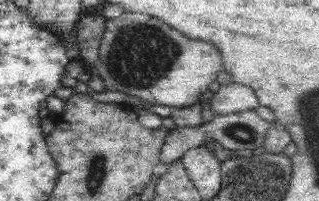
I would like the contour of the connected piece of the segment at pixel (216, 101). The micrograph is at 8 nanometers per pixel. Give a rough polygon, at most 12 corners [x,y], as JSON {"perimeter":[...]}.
{"perimeter":[[222,85],[209,104],[215,115],[245,112],[261,106],[252,89]]}

